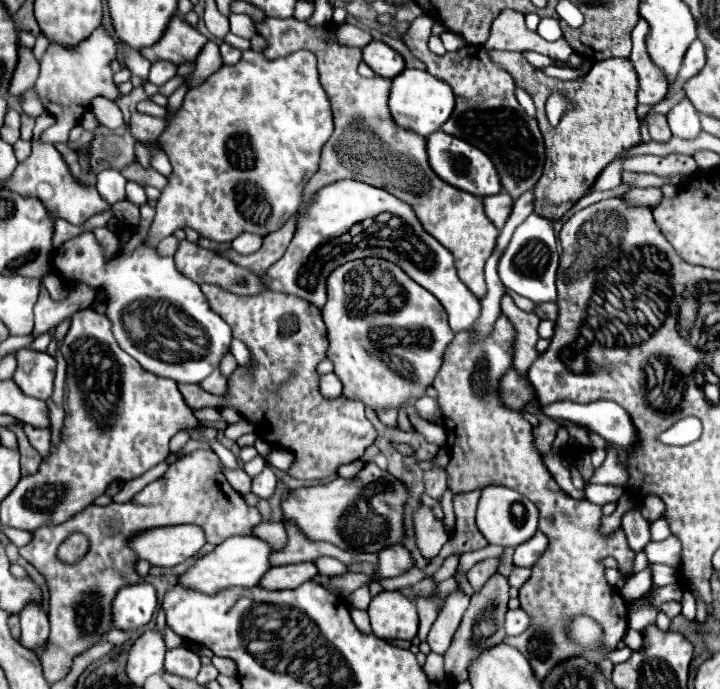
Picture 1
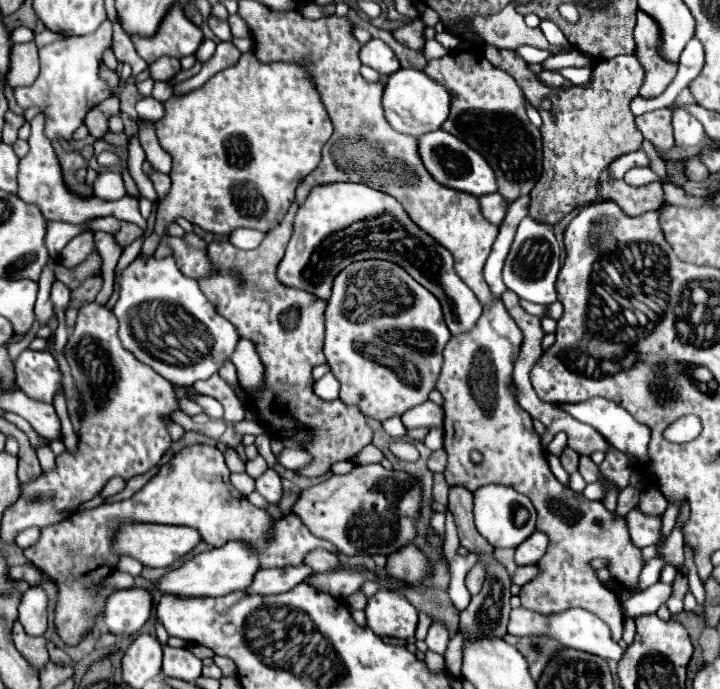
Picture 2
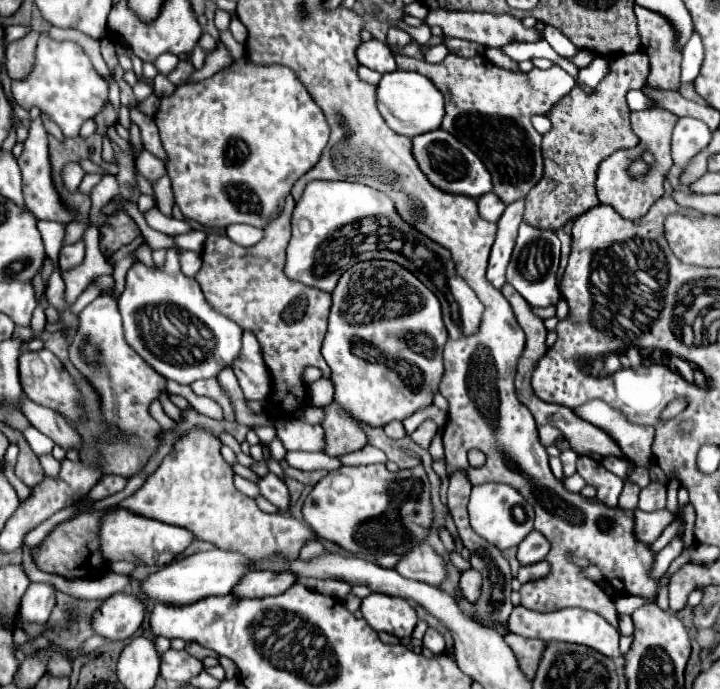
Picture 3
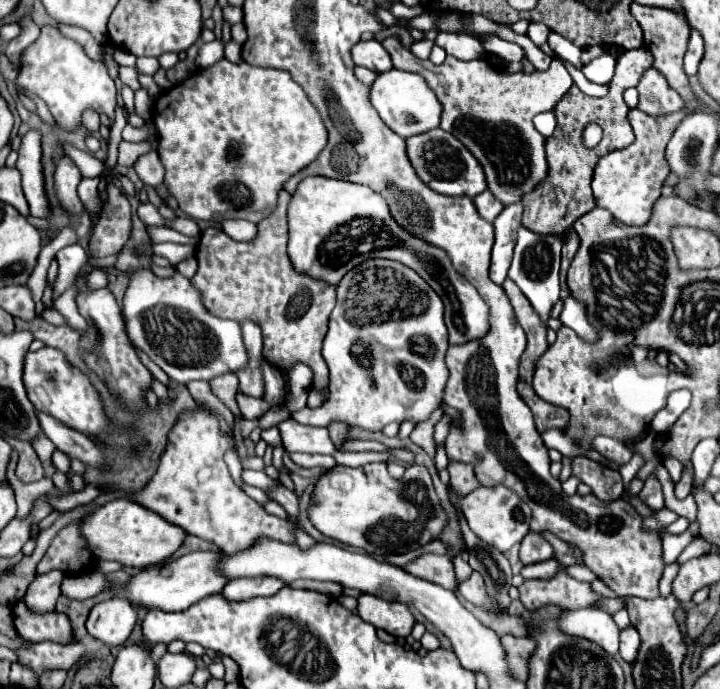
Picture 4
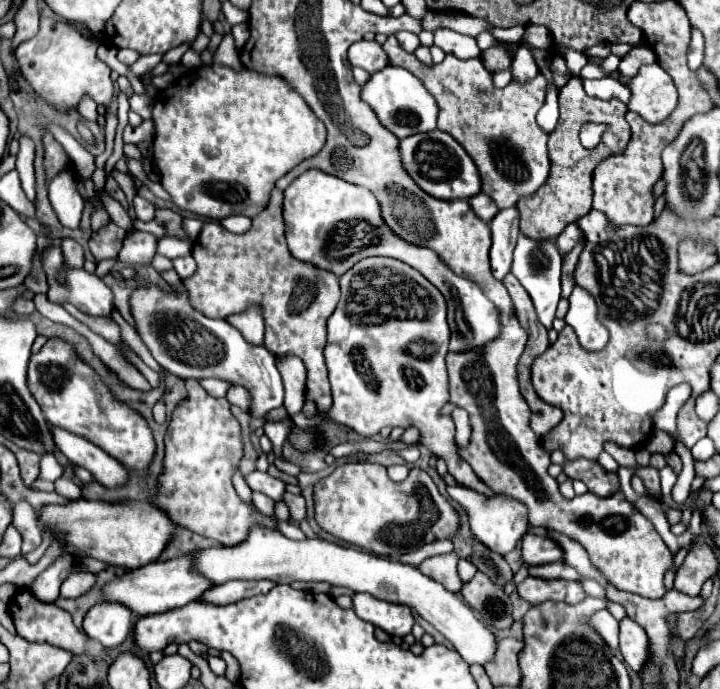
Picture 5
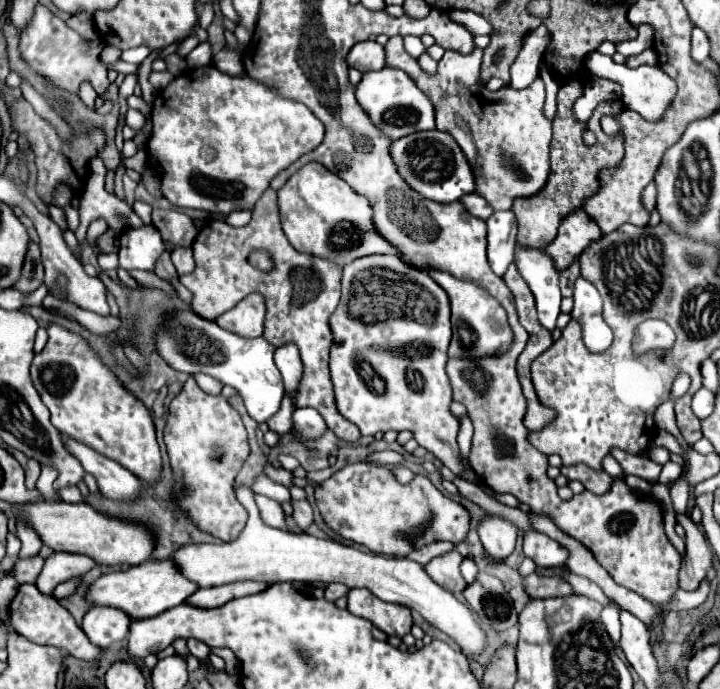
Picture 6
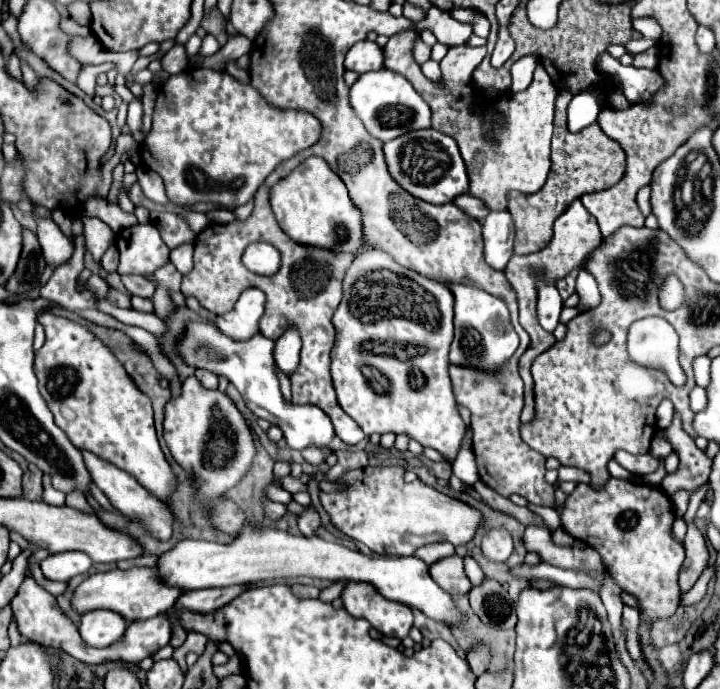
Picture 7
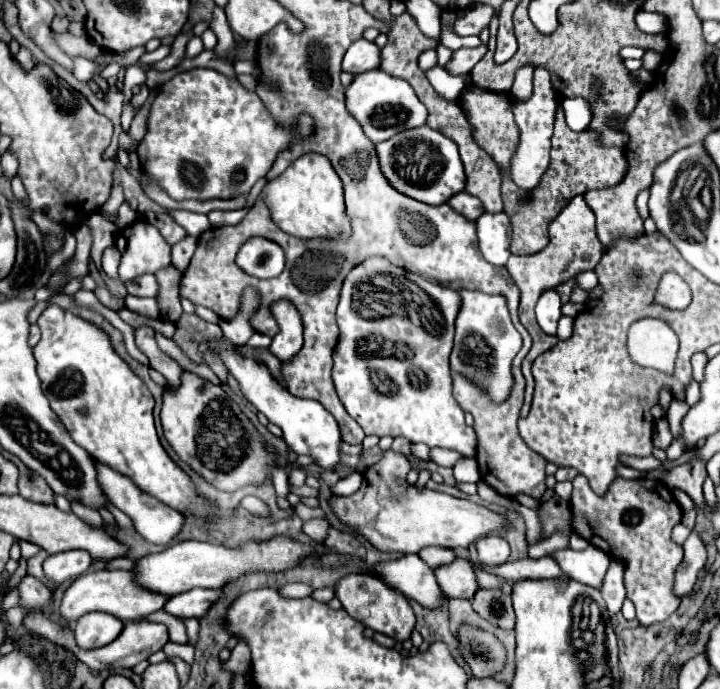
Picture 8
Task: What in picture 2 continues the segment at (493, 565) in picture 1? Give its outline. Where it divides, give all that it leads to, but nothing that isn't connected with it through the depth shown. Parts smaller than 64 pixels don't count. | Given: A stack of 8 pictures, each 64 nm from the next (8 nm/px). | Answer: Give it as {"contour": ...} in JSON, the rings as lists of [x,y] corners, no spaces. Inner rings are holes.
{"contour":[[[476,564],[476,566],[468,572],[468,576],[466,576],[466,588],[470,590],[472,596],[480,592],[480,588],[482,588],[482,584],[484,584],[484,578],[486,578],[484,574],[486,574],[486,570],[484,570],[480,564]]]}

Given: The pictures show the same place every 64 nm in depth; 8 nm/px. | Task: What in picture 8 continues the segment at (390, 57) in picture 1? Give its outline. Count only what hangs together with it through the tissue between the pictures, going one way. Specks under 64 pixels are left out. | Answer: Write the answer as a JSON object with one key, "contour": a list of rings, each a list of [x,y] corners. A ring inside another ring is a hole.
{"contour":[[[356,40],[342,62],[342,70],[352,74],[362,74],[380,66],[380,48],[368,40]]]}

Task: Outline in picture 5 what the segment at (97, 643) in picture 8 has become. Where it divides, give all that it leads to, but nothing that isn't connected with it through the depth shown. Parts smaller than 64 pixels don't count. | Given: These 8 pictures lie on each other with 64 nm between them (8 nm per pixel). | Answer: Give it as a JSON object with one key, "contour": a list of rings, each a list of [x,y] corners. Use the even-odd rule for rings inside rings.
{"contour":[[[100,602],[84,618],[84,632],[106,648],[120,646],[132,630],[132,612],[124,604]]]}

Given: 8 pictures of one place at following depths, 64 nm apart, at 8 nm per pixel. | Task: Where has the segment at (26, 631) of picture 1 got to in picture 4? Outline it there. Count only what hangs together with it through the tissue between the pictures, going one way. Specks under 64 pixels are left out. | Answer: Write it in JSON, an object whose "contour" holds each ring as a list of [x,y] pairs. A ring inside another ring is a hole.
{"contour":[[[52,570],[48,574],[36,576],[24,596],[26,608],[30,608],[32,612],[52,612],[60,596],[62,578],[64,578],[64,572],[60,570]]]}

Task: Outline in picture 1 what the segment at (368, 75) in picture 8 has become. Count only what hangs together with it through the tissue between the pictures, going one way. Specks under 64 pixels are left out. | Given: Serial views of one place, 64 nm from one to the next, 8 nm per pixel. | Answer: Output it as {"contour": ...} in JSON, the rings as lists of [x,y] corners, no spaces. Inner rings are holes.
{"contour":[[[404,70],[392,80],[390,90],[390,112],[392,118],[406,130],[430,136],[440,130],[440,126],[450,118],[454,110],[454,92],[450,84],[428,74],[426,70]]]}

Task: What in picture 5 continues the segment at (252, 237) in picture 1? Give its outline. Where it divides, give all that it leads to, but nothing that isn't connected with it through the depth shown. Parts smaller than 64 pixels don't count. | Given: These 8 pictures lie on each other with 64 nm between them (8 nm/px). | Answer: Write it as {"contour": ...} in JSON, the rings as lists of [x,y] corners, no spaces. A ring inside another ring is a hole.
{"contour":[[[228,216],[226,220],[220,222],[228,232],[232,234],[242,234],[242,232],[248,232],[250,230],[250,224],[252,220],[246,218],[246,216]]]}

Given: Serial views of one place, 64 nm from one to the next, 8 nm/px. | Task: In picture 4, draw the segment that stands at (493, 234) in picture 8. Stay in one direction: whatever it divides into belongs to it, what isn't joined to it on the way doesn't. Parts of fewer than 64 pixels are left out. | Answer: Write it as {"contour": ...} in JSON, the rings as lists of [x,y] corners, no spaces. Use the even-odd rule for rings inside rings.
{"contour":[[[510,204],[502,210],[502,214],[494,220],[496,228],[496,242],[492,248],[492,262],[490,262],[490,280],[494,284],[502,284],[506,280],[510,268],[510,256],[514,250],[514,232],[520,228],[522,220],[522,204]]]}

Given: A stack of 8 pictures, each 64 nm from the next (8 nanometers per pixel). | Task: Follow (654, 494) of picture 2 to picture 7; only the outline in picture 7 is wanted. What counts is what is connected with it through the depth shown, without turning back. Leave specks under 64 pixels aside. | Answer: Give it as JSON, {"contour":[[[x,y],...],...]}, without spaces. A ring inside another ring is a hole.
{"contour":[[[618,450],[614,454],[616,462],[620,466],[624,466],[628,472],[636,474],[636,476],[646,476],[646,474],[652,474],[658,470],[658,460],[650,454],[642,454],[642,456],[634,456],[634,454],[628,454],[624,450]]]}

